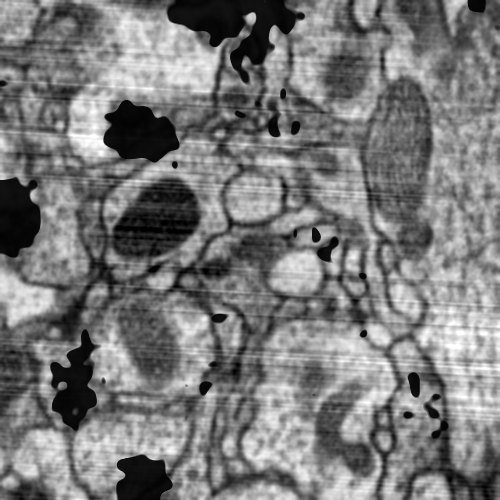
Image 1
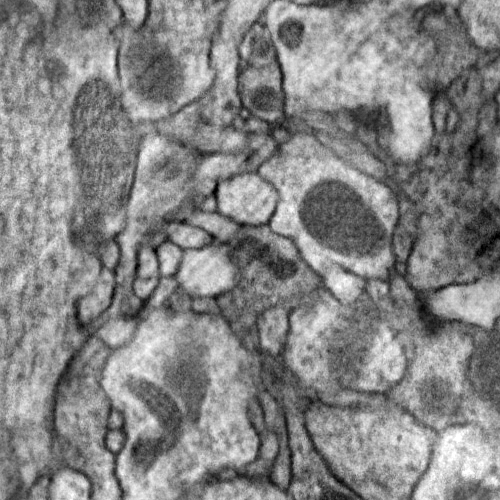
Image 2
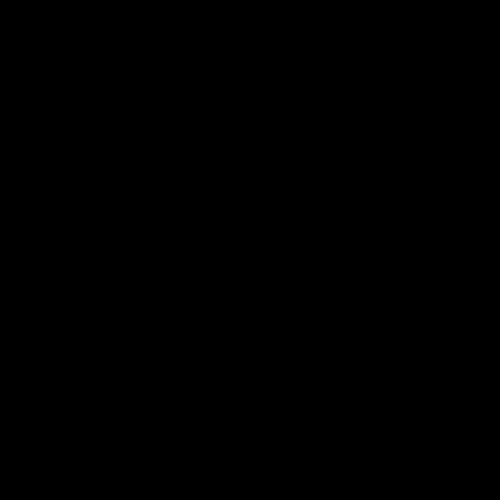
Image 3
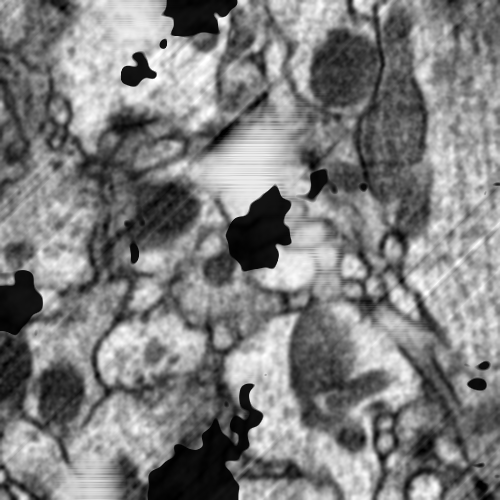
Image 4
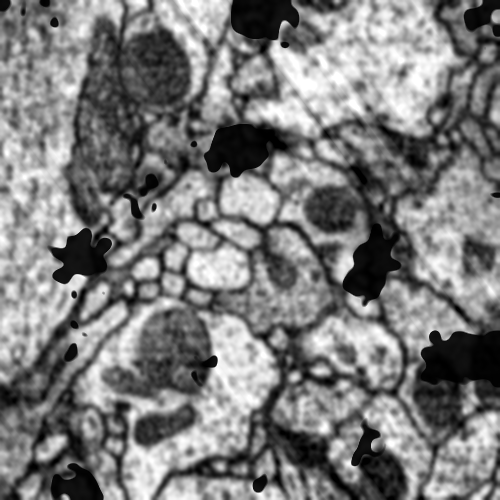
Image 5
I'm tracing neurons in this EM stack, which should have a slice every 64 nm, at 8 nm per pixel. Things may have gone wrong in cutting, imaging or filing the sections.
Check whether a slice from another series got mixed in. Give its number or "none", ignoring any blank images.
none

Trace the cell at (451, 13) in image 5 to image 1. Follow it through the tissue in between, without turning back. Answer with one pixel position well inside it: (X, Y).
(50, 50)

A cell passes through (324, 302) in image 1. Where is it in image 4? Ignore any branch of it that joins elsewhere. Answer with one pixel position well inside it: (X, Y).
(326, 286)

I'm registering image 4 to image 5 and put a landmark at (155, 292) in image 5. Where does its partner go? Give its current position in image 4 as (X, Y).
(344, 292)

